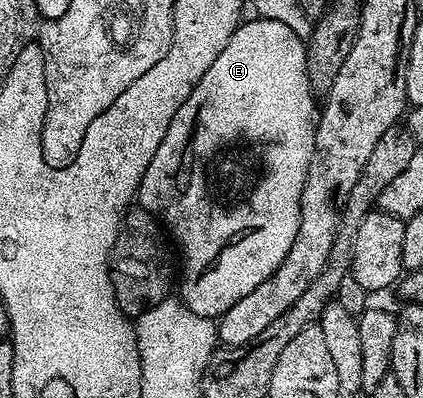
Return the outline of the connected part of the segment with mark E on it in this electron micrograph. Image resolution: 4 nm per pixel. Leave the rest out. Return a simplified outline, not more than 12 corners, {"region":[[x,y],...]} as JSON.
{"region":[[244,21],[138,208],[189,311],[281,267],[315,150],[304,38]]}

